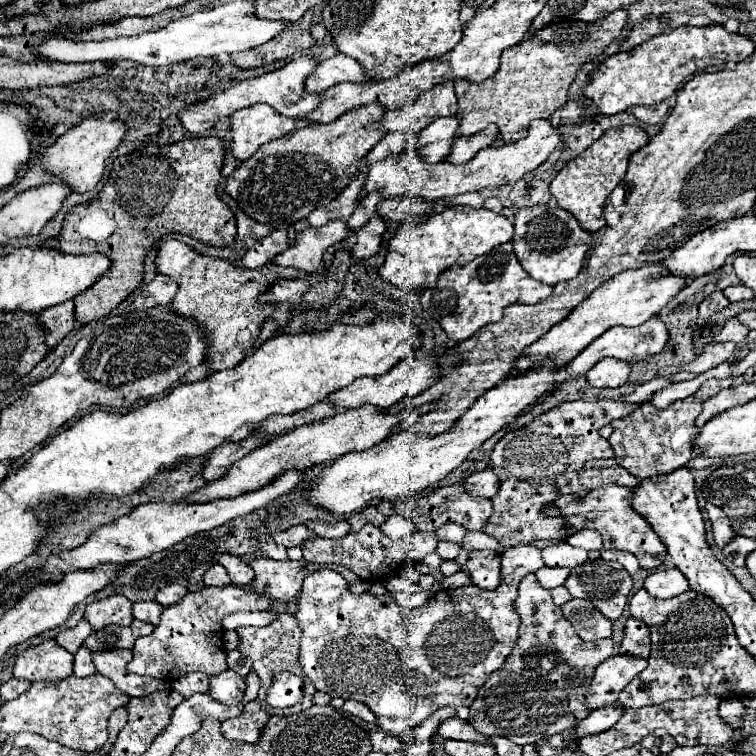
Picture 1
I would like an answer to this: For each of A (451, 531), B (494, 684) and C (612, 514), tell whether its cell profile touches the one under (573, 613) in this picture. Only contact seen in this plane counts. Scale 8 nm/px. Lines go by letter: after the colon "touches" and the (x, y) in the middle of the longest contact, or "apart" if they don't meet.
A: apart
B: touches (575, 630)
C: apart

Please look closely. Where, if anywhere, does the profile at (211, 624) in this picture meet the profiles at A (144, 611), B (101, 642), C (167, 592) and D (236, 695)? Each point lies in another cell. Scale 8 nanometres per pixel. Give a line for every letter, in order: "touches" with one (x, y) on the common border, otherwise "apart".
A: touches (159, 617)
B: touches (142, 636)
C: touches (177, 601)
D: touches (219, 673)

